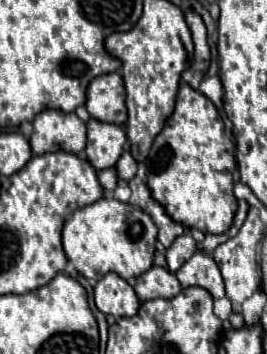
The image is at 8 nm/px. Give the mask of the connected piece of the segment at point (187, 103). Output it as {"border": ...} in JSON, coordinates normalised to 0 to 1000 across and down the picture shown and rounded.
{"border":[[[678,234],[655,314],[551,438],[551,528],[566,556],[685,641],[730,641],[760,658],[843,658],[888,596],[873,551],[880,472],[880,404],[843,381],[843,347],[813,302],[723,246]]]}

